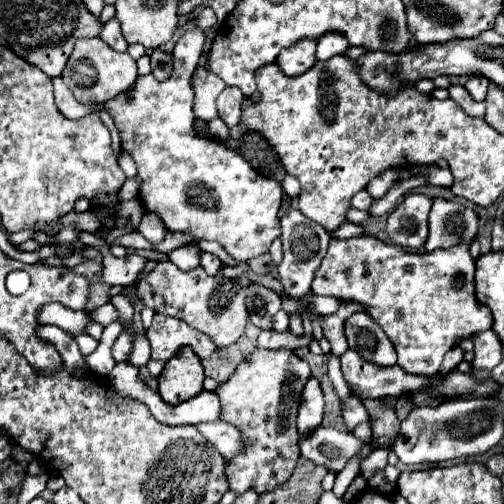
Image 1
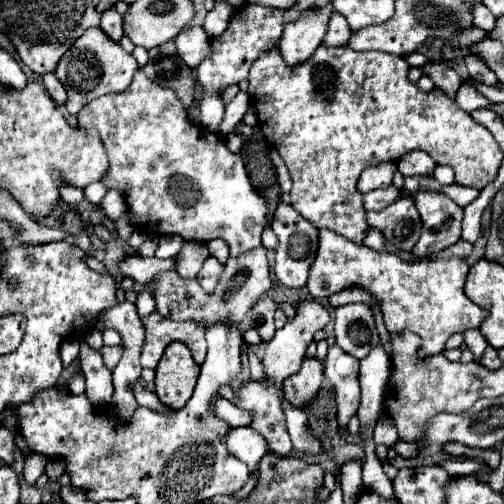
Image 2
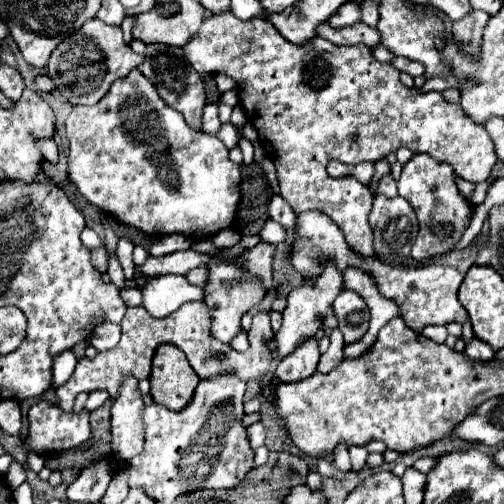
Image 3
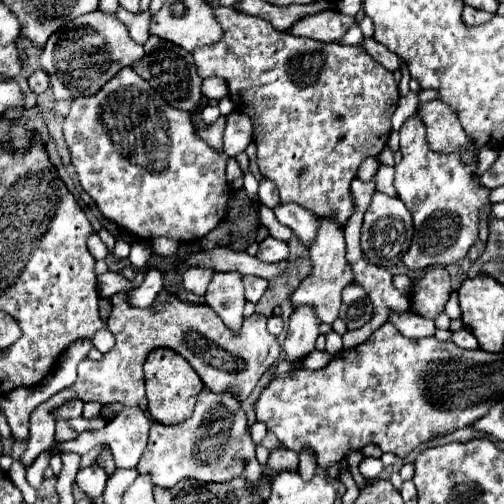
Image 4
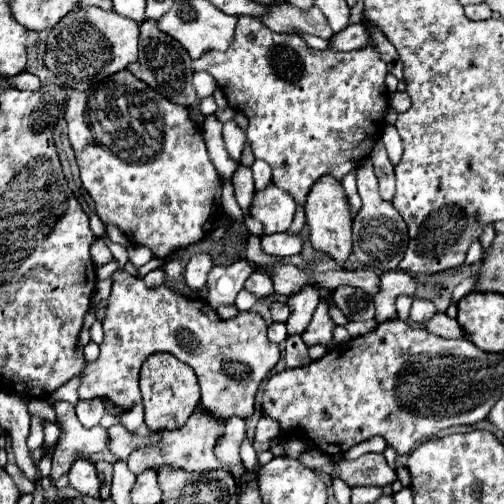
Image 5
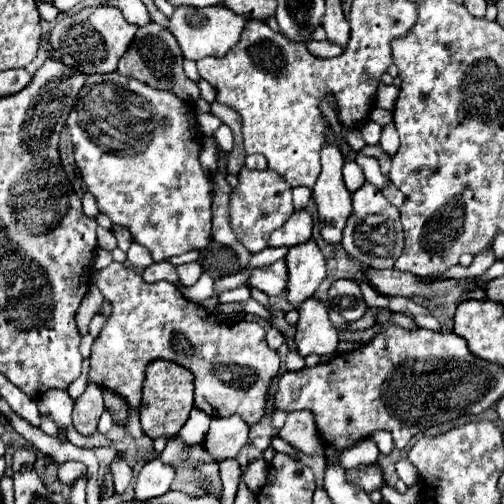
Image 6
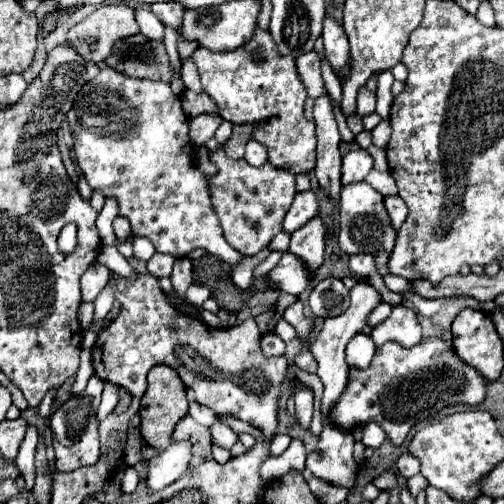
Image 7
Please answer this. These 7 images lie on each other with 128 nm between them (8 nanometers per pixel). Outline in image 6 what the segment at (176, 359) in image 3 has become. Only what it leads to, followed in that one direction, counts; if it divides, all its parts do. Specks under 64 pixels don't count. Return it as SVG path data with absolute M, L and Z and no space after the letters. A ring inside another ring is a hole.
M166 360L150 362L146 368L144 392L142 392L142 404L140 404L140 422L142 422L144 434L152 440L160 436L166 436L166 438L176 436L178 430L186 424L192 406L194 406L192 374L186 368L178 366L176 362L166 362Z

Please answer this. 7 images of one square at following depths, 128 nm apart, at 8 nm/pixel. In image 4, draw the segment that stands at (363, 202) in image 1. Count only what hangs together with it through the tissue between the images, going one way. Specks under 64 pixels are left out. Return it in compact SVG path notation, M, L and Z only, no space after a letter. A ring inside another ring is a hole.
M380 164L378 172L376 172L376 192L382 192L386 196L394 196L396 190L394 190L394 166L386 166L386 164Z

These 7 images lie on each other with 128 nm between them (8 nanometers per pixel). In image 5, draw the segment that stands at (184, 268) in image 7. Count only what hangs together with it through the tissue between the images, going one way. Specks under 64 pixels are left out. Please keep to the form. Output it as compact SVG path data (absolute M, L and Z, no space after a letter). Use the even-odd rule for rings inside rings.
M196 254L196 256L192 256L190 262L186 264L186 270L184 270L186 284L192 290L202 288L206 284L210 268L212 268L212 256L208 256L208 254Z

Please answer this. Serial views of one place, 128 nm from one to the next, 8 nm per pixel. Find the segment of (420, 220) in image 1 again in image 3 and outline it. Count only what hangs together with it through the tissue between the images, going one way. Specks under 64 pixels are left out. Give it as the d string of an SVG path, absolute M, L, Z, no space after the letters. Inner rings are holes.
M378 194L368 220L374 234L376 258L404 258L410 254L418 234L418 220L404 198L386 198Z

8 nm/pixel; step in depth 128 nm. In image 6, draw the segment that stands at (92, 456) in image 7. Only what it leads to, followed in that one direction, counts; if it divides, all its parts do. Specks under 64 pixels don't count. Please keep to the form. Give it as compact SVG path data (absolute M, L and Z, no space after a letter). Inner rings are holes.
M88 384L86 392L74 402L72 424L80 434L94 434L98 418L104 410L102 388L96 384ZM64 462L58 466L58 478L64 484L72 484L72 480L82 474L86 474L86 466L82 462Z

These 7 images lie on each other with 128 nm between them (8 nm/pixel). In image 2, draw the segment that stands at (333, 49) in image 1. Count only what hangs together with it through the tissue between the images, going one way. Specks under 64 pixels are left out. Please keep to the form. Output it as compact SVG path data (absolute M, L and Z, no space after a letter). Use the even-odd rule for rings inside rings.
M332 14L330 24L328 24L328 32L326 32L326 36L324 36L322 42L326 46L346 46L348 44L348 38L350 38L348 22L344 20L344 16Z

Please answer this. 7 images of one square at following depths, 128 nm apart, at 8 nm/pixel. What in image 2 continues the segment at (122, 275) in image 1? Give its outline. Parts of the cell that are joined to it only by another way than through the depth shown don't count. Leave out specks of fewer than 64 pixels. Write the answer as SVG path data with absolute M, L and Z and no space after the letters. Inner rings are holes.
M128 256L122 266L120 266L124 276L134 278L140 284L148 284L156 274L160 272L170 272L176 270L176 260L174 258L166 258L166 260L158 260L158 258L140 258L140 256Z

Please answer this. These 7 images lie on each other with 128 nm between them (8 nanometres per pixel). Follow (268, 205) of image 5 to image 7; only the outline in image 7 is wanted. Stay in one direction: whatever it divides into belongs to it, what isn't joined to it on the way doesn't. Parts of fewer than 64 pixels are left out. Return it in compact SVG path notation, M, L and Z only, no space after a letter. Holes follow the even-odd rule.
M222 146L210 152L210 162L218 168L218 174L206 178L206 182L212 208L220 220L224 238L244 256L254 256L256 252L266 248L270 240L282 230L284 216L296 194L294 176L292 172L288 172L288 168L272 168L272 164L268 162L256 168L250 166L244 158L232 160L226 156Z

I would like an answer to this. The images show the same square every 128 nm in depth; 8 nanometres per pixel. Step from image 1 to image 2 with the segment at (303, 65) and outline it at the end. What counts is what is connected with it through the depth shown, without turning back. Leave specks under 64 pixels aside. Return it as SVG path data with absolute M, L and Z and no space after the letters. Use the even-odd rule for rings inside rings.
M328 4L328 8L310 8L304 12L304 16L296 18L292 24L288 24L288 28L284 28L284 36L280 38L280 52L288 66L308 60L308 56L320 46L330 14L332 4Z

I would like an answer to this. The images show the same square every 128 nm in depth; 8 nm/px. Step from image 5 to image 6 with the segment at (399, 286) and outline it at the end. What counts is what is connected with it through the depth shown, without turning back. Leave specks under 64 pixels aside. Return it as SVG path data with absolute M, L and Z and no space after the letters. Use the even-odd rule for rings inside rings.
M492 248L490 250L486 250L486 252L482 252L482 254L478 254L478 256L474 256L474 262L468 266L468 268L462 268L462 266L454 266L454 268L450 268L446 274L442 274L444 278L478 278L478 276L482 276L492 264L494 264L494 252L492 252Z

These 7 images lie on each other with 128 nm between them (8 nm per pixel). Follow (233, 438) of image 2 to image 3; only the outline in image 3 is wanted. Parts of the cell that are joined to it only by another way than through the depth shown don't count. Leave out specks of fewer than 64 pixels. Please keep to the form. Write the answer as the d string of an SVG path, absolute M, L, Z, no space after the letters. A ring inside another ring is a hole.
M256 422L252 426L248 426L248 436L250 436L250 446L256 450L258 446L264 444L264 436L266 436L266 428L262 422Z

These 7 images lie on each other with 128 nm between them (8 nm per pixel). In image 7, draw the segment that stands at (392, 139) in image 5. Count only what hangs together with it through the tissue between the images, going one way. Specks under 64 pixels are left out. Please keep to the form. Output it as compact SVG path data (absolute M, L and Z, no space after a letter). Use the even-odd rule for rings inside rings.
M382 120L370 134L372 134L372 144L378 146L378 148L384 148L388 144L388 140L390 140L390 124L388 124L388 120Z

